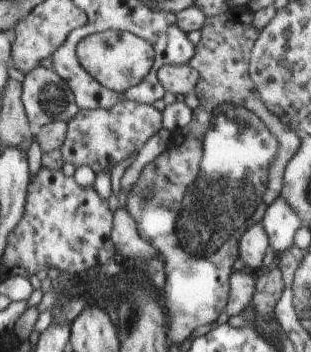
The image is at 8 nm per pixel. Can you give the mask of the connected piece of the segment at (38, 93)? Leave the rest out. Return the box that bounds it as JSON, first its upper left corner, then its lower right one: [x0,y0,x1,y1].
[22,66,80,130]

